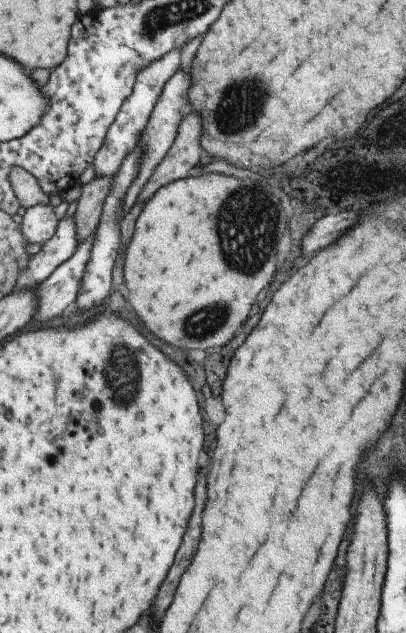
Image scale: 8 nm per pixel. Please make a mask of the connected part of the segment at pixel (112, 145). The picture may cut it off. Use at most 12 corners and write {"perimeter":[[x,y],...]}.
{"perimeter":[[169,51],[136,77],[92,163],[113,176],[136,145],[163,85],[179,66]]}

